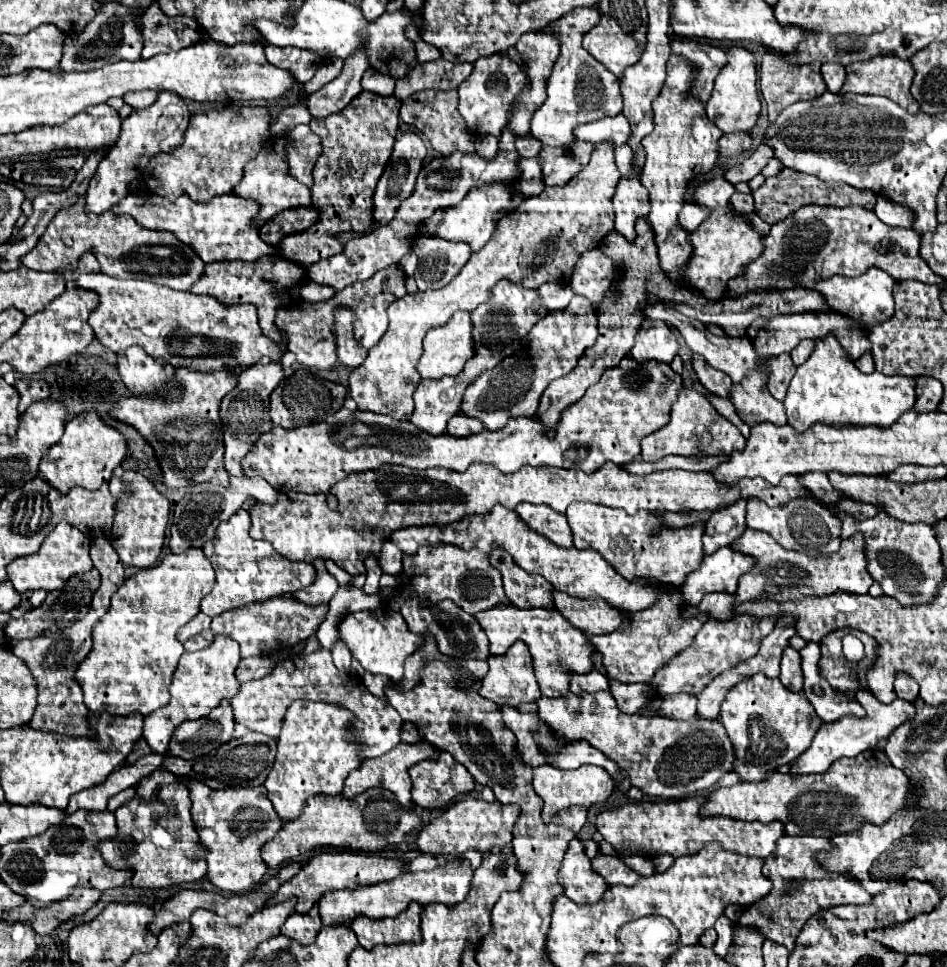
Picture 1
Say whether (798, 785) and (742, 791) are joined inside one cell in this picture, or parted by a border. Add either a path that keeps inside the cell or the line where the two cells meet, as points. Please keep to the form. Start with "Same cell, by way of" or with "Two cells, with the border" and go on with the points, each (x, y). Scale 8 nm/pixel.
Same cell, by way of (769, 796)

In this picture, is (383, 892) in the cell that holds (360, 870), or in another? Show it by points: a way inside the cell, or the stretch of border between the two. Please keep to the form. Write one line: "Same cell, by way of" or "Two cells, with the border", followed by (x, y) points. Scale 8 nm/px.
Two cells, with the border (318, 903), (324, 893), (353, 889), (358, 885), (370, 886), (379, 882), (388, 882), (389, 880), (402, 877), (406, 873)

